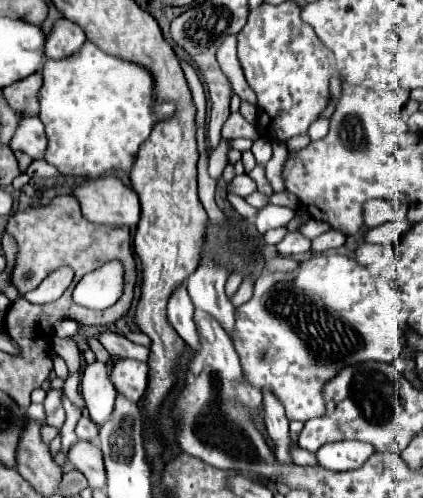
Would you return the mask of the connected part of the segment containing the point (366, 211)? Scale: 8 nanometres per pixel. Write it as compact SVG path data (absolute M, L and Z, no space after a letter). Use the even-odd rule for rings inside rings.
M369 200L363 206L363 222L369 228L391 222L391 220L401 220L401 218L405 218L405 214L407 214L405 208L395 206L391 202L385 202L385 200Z

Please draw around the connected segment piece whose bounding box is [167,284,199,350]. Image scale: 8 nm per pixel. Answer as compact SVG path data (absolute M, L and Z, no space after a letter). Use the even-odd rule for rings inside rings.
M181 284L181 288L177 288L177 292L169 298L167 318L171 326L177 330L177 334L189 344L189 348L197 350L199 338L197 338L197 330L193 322L193 302L189 300L185 284Z

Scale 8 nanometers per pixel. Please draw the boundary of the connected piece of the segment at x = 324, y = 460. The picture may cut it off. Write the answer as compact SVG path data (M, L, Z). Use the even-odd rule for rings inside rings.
M333 442L317 450L317 464L327 470L355 470L375 452L367 442Z

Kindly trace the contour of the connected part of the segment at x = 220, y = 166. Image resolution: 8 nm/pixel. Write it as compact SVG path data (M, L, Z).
M221 140L219 146L211 152L211 156L209 156L209 176L213 180L221 180L221 172L229 164L229 160L227 160L229 150L231 150L231 140Z

